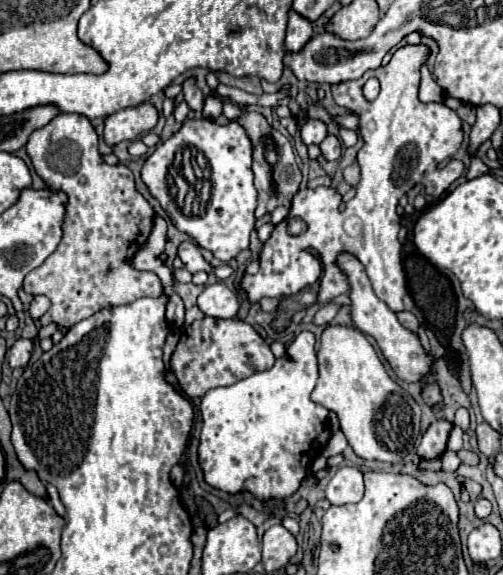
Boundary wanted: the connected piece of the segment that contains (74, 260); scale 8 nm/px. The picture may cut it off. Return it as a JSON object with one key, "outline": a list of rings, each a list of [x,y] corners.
{"outline":[[[58,113],[48,125],[36,129],[26,143],[28,155],[36,173],[48,185],[50,191],[66,193],[66,215],[62,221],[62,241],[56,251],[24,279],[24,291],[30,295],[46,295],[52,301],[52,307],[40,319],[42,325],[58,323],[62,329],[72,327],[74,323],[94,315],[104,307],[118,307],[132,303],[140,297],[158,297],[164,289],[158,275],[150,271],[136,271],[130,265],[134,253],[148,241],[152,231],[154,209],[150,203],[136,191],[132,171],[126,165],[106,165],[98,153],[98,135],[84,115],[76,113]]]}

